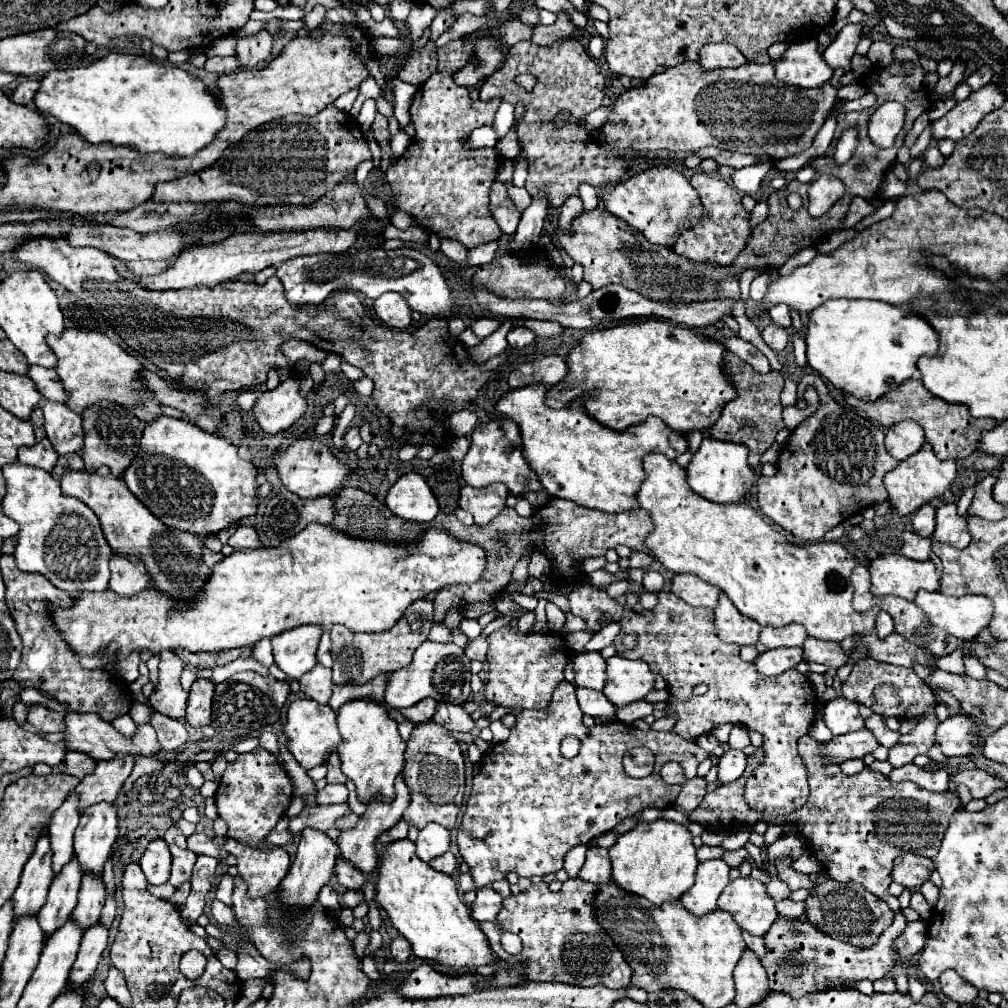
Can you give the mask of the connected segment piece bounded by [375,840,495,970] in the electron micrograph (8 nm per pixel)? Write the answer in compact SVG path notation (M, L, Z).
M399 840L383 848L375 900L387 912L399 934L411 942L417 958L439 962L453 970L473 970L495 962L487 936L481 932L479 924L471 920L469 908L461 902L457 882L419 860L415 854L415 842Z

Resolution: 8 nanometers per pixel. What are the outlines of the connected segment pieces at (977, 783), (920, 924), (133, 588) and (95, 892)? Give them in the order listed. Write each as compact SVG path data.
M975 768L975 770L961 770L961 772L953 774L951 780L955 784L965 784L971 790L973 798L987 798L995 790L1007 786L1001 778L993 778L991 774L987 774L985 770L979 770L979 768Z
M923 920L909 922L907 928L903 930L901 938L897 938L897 956L907 958L907 956L917 954L923 948L925 932L927 932L927 924Z
M111 554L111 580L109 580L109 588L115 594L121 596L135 596L141 590L149 588L149 576L145 572L145 566L133 564L129 558L121 558Z
M85 876L81 880L79 890L79 902L73 910L73 922L77 922L77 928L89 930L89 926L95 926L99 922L101 908L105 904L105 886L101 878Z

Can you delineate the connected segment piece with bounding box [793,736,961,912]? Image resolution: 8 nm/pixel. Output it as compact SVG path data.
M801 736L801 760L805 762L807 776L809 776L809 802L801 806L801 810L795 812L795 822L799 834L803 834L813 852L815 858L823 864L823 870L831 880L837 882L859 882L863 884L871 894L885 900L893 912L901 910L899 900L887 892L891 880L891 868L893 860L905 852L913 852L925 858L935 858L937 850L941 846L941 838L949 826L951 814L959 808L961 800L953 792L929 792L919 788L913 782L891 782L879 772L863 770L855 776L845 776L839 766L825 762L819 756L821 744L813 740L811 736Z

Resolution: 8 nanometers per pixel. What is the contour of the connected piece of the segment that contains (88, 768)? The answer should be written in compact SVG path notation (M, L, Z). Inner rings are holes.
M69 752L69 756L65 758L65 772L77 778L85 778L87 774L93 774L95 768L95 760L81 754L81 752Z

